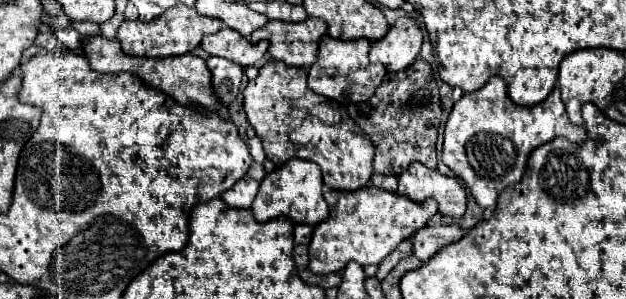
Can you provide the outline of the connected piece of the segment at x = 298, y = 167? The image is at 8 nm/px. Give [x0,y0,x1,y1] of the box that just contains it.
[252,159,328,225]

